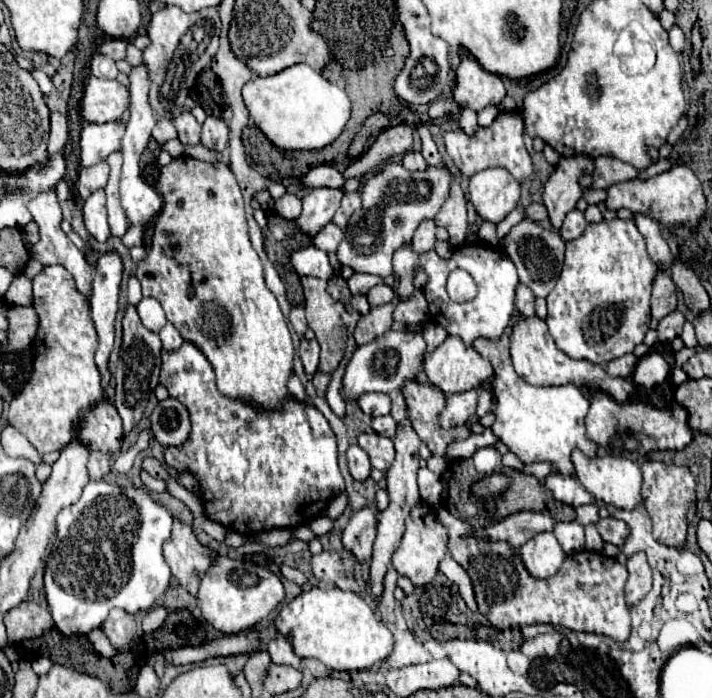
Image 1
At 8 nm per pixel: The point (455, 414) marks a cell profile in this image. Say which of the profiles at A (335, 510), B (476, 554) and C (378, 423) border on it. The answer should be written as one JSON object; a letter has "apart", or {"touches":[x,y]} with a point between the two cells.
{"A":"apart","B":"apart","C":"apart"}

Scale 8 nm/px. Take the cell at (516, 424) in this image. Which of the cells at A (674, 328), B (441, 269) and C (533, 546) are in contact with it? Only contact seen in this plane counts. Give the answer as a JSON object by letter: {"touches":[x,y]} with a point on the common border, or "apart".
{"A":"apart","B":{"touches":[488,338]},"C":"apart"}

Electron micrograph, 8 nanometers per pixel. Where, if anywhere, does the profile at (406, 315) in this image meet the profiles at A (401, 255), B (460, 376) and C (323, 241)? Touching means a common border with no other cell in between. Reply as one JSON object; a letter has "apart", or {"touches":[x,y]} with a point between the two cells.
{"A":{"touches":[409,295]},"B":"apart","C":"apart"}

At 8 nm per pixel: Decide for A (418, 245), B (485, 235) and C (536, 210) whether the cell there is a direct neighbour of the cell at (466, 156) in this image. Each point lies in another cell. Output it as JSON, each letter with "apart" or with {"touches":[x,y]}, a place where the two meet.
{"A":"apart","B":"apart","C":"apart"}

